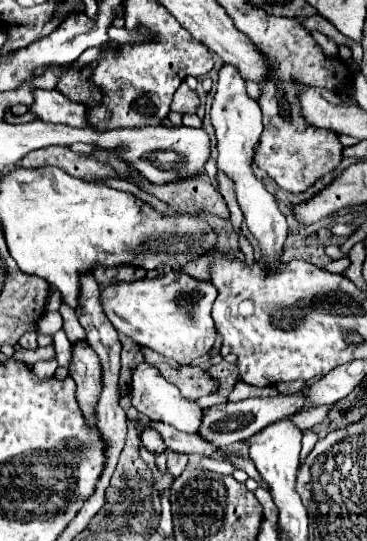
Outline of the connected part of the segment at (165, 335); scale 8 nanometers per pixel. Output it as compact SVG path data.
M170 272L164 278L144 278L102 288L100 304L118 332L124 332L140 346L160 352L178 364L192 364L214 346L216 328L210 312L216 296L218 292L212 282L194 280L184 272Z

